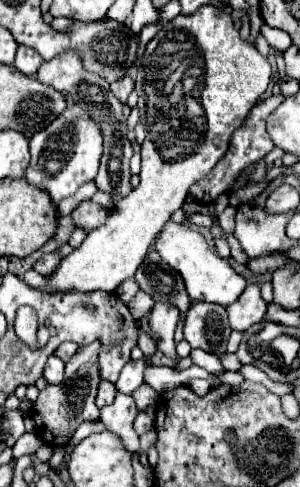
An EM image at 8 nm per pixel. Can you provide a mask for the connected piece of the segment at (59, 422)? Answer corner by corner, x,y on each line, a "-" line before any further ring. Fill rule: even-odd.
92,342
84,348
80,348
76,352
76,356
72,356
66,362
66,372
64,372
64,380
60,384
48,384
44,390
40,390
40,396
36,400
36,404
32,406
32,418
36,422
36,432
38,436
50,444
50,446
62,446
66,444
72,434
76,432
76,428
82,422
94,422
100,416
100,410
94,404
96,398
96,390
100,384
100,372
98,372
98,342

